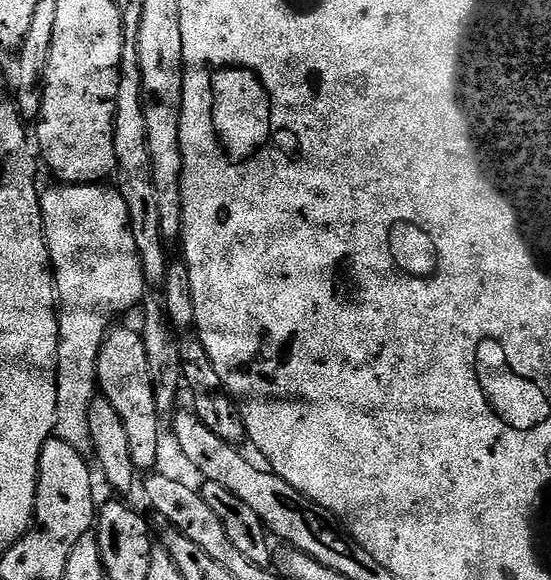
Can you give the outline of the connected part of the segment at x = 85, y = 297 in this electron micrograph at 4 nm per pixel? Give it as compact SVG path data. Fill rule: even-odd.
M55 186L40 195L44 234L56 278L56 296L60 314L58 343L58 415L55 440L70 443L81 451L91 450L88 434L90 403L98 396L96 364L104 336L113 328L115 317L139 306L146 297L144 272L130 231L130 215L122 195L112 201L113 186Z

